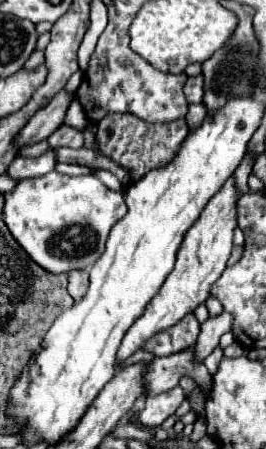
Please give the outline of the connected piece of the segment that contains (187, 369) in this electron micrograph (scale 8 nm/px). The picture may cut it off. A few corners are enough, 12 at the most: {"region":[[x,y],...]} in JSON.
{"region":[[194,346],[154,358],[146,380],[148,394],[178,386],[182,376],[210,390],[212,378],[194,360]]}

